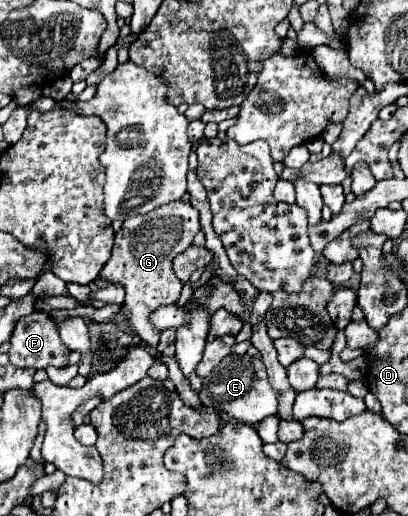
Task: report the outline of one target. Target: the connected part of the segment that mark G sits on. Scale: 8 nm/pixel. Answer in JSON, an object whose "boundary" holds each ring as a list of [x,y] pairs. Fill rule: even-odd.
{"boundary":[[[172,201],[150,213],[128,217],[122,223],[122,229],[116,233],[112,257],[100,271],[98,279],[120,283],[126,289],[126,301],[122,309],[124,319],[148,347],[158,347],[160,343],[160,329],[150,323],[150,315],[162,305],[176,303],[183,288],[183,283],[174,277],[174,273],[170,273],[172,259],[192,245],[192,239],[198,231],[198,211],[186,201]]]}

